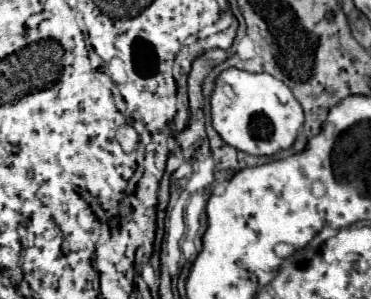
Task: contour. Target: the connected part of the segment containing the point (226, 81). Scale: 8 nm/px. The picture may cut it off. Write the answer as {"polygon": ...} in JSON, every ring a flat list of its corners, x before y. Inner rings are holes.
{"polygon":[[228,68,216,80,212,94,212,122,222,140,230,146,256,156,274,156,296,142,298,130,304,124,304,112,282,80,266,72,250,74]]}

